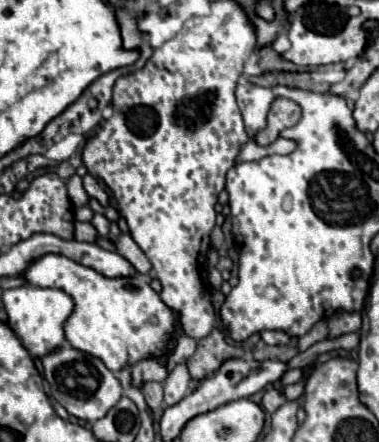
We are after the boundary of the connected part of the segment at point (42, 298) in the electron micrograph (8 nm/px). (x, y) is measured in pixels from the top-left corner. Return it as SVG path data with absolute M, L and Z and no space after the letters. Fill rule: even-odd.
M19 286L11 290L3 290L1 294L5 312L9 316L9 326L21 338L23 346L31 356L45 356L65 344L63 322L73 312L73 300L55 288L37 288L37 286Z

